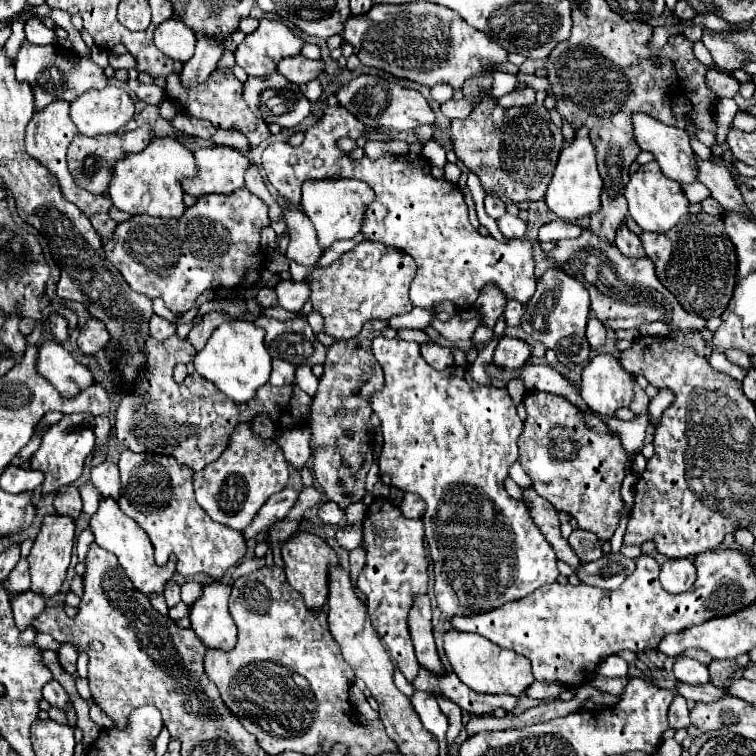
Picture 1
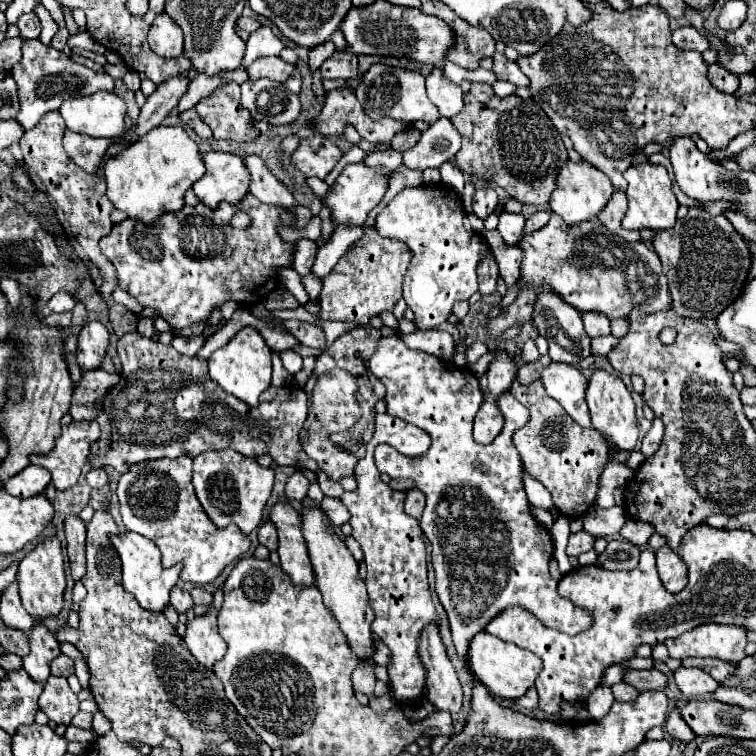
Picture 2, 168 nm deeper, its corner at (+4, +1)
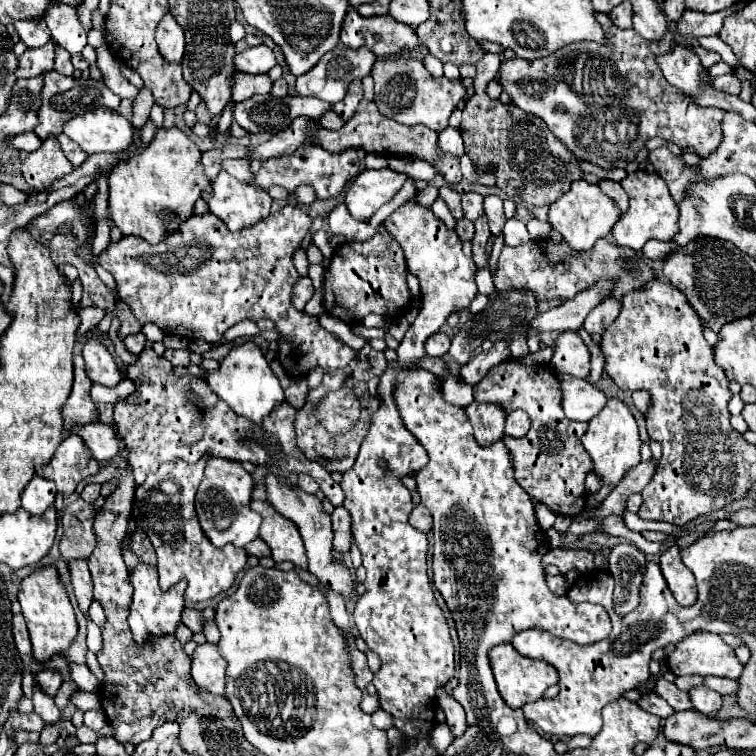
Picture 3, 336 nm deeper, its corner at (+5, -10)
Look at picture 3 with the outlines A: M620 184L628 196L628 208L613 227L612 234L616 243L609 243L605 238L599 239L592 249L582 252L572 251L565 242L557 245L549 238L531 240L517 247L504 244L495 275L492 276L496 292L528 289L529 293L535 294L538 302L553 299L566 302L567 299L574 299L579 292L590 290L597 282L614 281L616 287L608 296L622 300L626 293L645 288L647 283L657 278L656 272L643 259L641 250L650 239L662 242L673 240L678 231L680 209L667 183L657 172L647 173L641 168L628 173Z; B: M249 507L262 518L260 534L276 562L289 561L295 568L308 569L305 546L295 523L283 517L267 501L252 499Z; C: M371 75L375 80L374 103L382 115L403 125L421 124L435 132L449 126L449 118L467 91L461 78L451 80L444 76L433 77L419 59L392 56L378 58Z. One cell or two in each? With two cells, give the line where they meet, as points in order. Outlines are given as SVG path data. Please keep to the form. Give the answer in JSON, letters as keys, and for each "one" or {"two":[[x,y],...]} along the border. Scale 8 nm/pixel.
{"A":{"two":[[615,244],[628,247],[640,251]]},"B":"one","C":"one"}

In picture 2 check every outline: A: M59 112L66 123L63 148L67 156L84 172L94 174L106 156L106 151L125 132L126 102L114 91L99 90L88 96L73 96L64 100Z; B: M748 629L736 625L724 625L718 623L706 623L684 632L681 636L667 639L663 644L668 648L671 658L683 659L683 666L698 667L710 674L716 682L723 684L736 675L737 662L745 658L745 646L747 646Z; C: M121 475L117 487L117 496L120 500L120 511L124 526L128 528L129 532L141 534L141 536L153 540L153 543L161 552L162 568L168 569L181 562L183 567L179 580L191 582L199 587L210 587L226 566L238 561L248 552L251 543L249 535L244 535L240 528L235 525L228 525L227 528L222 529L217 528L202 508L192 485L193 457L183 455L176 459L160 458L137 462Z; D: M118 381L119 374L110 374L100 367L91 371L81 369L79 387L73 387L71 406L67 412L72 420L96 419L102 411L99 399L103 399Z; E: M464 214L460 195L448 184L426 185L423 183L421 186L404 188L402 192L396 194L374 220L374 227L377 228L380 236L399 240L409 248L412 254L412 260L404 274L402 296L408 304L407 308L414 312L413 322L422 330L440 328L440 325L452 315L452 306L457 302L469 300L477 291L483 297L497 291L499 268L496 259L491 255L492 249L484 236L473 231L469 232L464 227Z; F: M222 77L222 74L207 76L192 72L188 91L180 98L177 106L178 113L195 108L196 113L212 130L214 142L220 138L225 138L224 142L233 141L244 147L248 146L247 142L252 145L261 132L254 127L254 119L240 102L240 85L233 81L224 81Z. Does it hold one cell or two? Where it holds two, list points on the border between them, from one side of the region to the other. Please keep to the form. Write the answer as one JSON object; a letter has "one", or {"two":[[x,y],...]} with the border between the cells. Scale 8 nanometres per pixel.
{"A":{"two":[[66,129],[97,138],[115,139]]},"B":{"two":[[683,659],[687,656],[708,656],[736,663]]},"C":"one","D":"one","E":{"two":[[490,254],[477,265],[477,290]]},"F":{"two":[[223,81],[208,94],[195,107]]}}

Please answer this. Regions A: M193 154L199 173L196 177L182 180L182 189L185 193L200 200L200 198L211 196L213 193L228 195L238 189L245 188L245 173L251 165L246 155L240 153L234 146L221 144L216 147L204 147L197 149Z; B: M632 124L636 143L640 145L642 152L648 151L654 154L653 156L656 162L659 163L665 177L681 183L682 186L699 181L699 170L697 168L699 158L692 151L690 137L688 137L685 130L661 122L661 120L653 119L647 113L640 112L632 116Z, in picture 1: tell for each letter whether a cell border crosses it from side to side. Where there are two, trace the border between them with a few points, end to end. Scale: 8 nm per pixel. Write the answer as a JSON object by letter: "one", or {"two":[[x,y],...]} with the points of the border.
{"A":"one","B":"one"}

